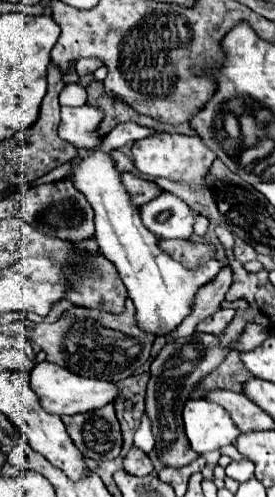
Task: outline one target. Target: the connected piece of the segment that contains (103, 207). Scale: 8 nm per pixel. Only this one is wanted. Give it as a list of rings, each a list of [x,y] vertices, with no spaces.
[[[97,105],[61,109],[59,137],[69,141],[79,157],[79,161],[71,165],[65,179],[69,179],[75,189],[85,195],[95,211],[95,237],[99,251],[117,267],[127,295],[135,305],[137,327],[155,337],[169,337],[191,313],[197,291],[219,273],[223,263],[211,259],[195,269],[187,269],[159,247],[159,239],[143,225],[139,207],[133,205],[131,195],[121,183],[121,173],[115,169],[115,159],[99,149],[103,143],[103,137],[99,135],[101,121],[103,111]]]

